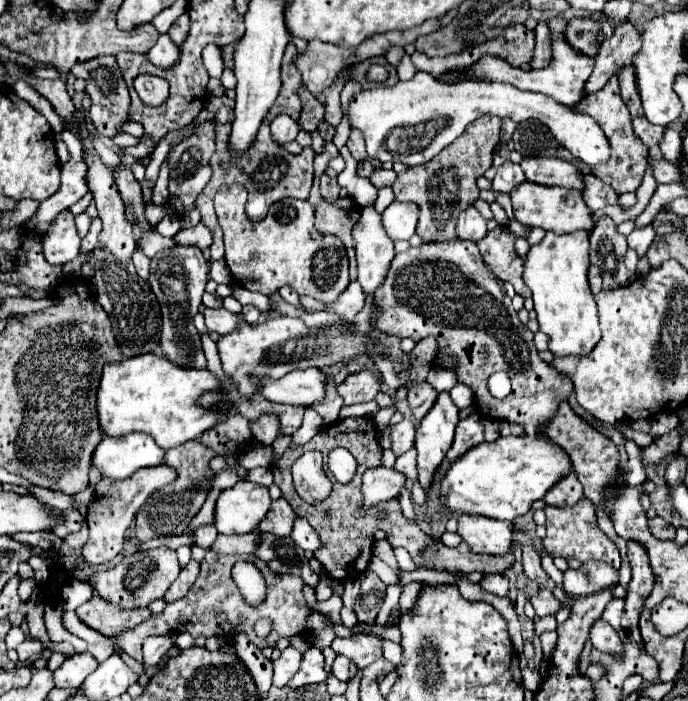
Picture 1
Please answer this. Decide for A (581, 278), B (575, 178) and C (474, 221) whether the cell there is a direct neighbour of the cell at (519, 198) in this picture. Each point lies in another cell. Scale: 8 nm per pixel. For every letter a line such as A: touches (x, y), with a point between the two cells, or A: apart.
A: touches (568, 233)
B: touches (553, 186)
C: apart

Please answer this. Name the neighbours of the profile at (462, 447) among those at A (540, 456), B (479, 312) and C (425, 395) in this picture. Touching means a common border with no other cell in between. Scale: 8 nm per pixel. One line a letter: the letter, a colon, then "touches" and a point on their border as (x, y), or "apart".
A: touches (468, 451)
B: touches (480, 413)
C: apart

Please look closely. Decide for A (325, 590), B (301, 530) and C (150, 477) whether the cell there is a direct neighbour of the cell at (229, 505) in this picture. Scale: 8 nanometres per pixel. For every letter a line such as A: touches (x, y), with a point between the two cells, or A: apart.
A: apart
B: apart
C: apart

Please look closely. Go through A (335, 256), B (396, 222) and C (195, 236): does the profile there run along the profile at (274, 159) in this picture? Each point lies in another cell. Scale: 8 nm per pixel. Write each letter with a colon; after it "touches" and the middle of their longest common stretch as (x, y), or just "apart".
A: touches (271, 206)
B: apart
C: touches (211, 231)

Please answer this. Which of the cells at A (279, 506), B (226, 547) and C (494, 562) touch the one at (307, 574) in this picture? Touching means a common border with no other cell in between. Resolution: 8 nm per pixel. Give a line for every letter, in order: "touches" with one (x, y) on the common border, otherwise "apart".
A: touches (275, 534)
B: touches (259, 544)
C: apart

